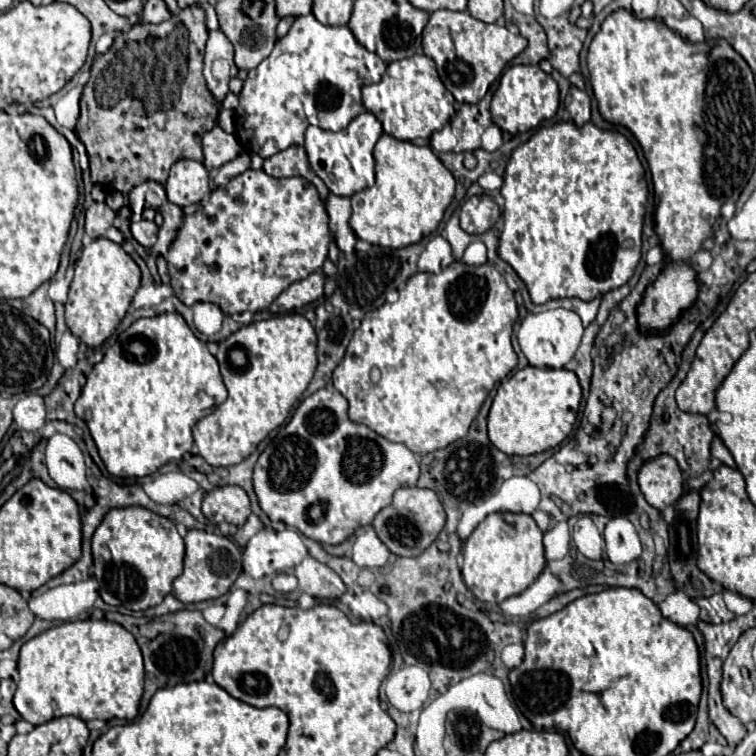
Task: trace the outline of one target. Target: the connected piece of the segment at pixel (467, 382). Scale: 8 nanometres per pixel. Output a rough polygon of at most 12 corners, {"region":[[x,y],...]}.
{"region":[[489,263],[415,273],[333,371],[415,455],[465,437],[517,365]]}

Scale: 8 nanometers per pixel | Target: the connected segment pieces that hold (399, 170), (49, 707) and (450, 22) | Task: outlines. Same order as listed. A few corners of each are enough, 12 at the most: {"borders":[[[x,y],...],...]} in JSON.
{"borders":[[[383,135],[375,185],[351,197],[367,243],[433,233],[455,177],[423,145]],[[61,623],[21,647],[33,725],[139,713],[143,657],[119,623]],[[439,9],[423,51],[459,103],[477,103],[527,47],[504,15]]]}

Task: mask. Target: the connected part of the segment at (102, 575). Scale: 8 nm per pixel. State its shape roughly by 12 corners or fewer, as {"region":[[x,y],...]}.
{"region":[[109,509],[91,547],[101,599],[159,605],[183,571],[175,523]]}

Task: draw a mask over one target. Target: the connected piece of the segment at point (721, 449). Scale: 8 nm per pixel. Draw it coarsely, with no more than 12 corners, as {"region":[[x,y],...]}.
{"region":[[719,437],[713,441],[713,457],[737,469],[729,449]]}

